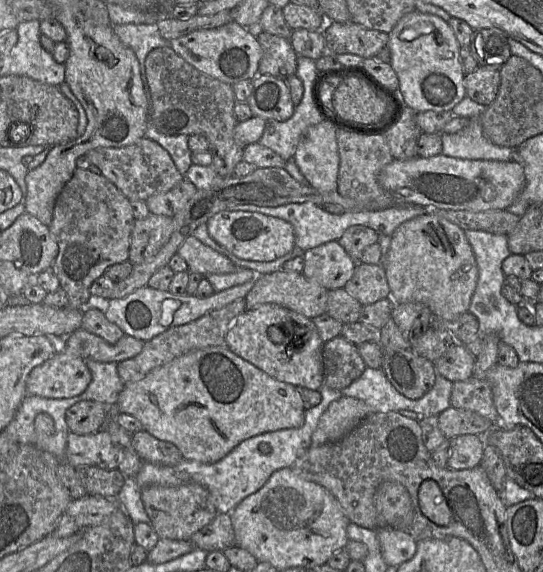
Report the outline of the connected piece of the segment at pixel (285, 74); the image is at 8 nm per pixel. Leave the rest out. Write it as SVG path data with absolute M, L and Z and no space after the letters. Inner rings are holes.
M261 30L256 38L263 50L259 74L286 80L289 76L297 73L298 55L289 39L270 34L264 30Z

